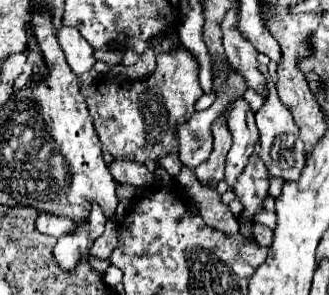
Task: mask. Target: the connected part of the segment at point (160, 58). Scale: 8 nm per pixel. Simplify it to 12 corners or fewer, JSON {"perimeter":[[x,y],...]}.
{"perimeter":[[183,45],[81,87],[103,151],[177,153],[203,95]]}

